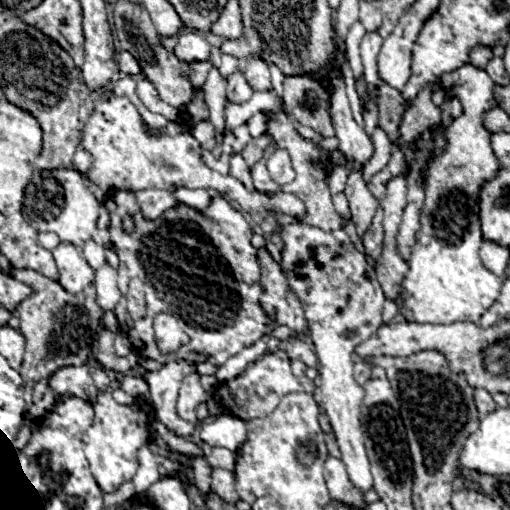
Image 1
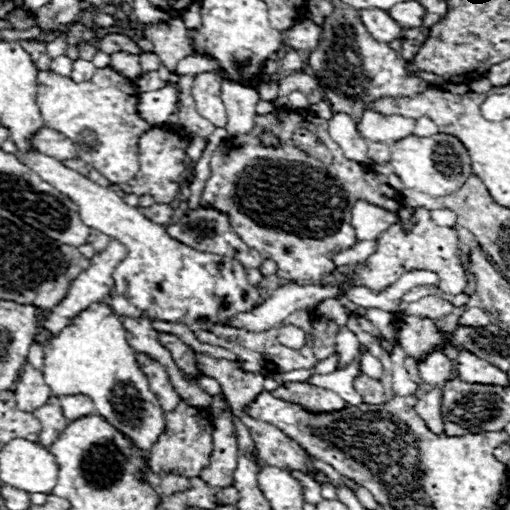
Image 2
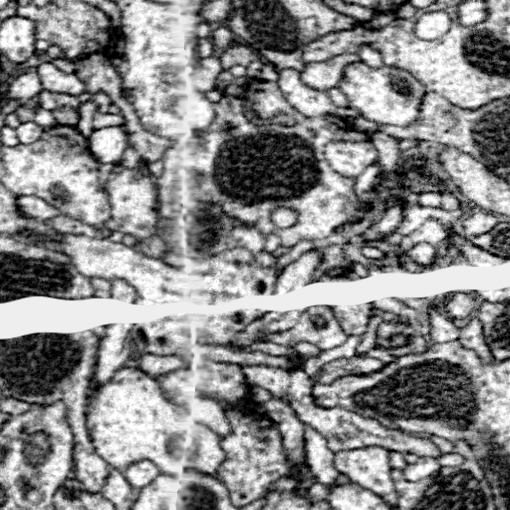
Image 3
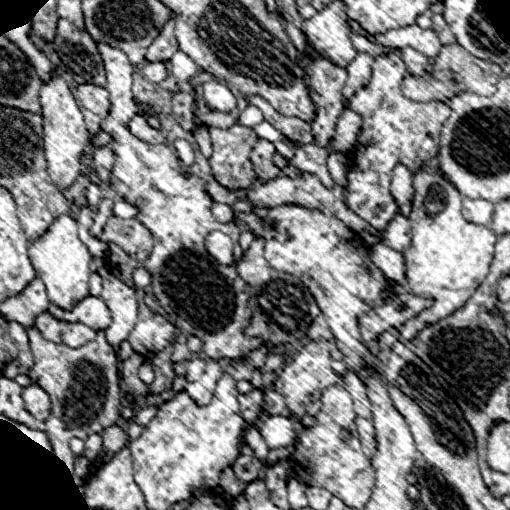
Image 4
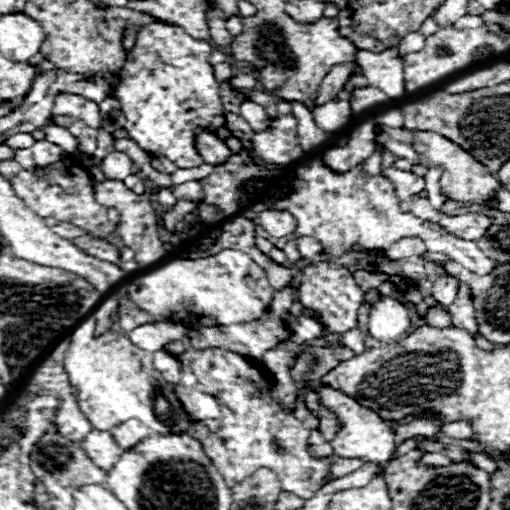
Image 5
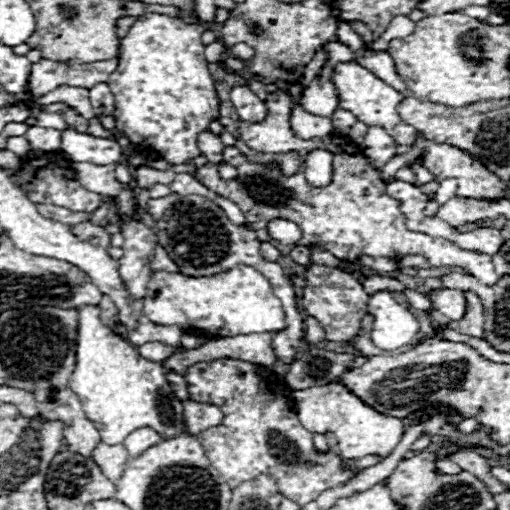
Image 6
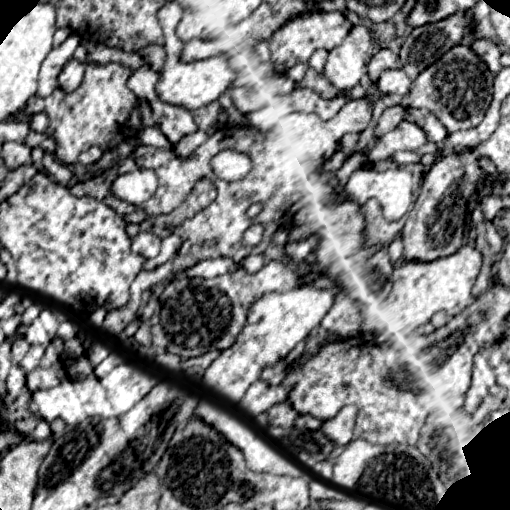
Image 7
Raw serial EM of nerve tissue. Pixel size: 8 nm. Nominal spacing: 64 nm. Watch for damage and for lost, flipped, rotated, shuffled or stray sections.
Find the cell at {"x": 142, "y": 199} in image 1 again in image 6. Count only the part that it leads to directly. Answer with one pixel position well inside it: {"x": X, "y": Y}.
{"x": 378, "y": 149}

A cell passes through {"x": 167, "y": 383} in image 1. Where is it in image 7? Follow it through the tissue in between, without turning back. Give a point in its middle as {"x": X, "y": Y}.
{"x": 147, "y": 244}

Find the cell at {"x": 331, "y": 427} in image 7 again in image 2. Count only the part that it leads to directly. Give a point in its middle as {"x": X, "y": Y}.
{"x": 160, "y": 382}

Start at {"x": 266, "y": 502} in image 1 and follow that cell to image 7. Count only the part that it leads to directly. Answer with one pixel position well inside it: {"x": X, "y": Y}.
{"x": 43, "y": 329}

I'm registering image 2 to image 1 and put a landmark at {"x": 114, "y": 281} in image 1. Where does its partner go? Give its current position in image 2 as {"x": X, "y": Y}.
{"x": 345, "y": 143}

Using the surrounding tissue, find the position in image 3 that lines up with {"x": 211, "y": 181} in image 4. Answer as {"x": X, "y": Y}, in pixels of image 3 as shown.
{"x": 339, "y": 253}

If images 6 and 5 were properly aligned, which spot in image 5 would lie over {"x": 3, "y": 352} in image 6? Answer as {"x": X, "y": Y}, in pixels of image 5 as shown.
{"x": 13, "y": 366}

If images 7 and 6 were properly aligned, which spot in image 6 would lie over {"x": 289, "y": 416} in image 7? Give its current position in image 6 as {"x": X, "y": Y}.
{"x": 175, "y": 371}

